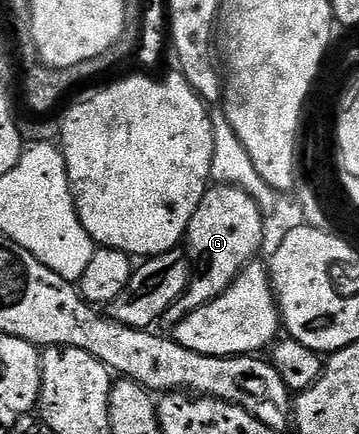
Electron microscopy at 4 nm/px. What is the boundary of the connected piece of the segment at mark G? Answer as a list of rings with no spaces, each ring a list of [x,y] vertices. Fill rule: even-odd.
[[[211,185],[196,212],[192,212],[192,220],[188,220],[186,229],[184,249],[192,263],[190,288],[175,300],[172,308],[168,308],[161,325],[176,327],[180,320],[196,312],[196,308],[219,298],[236,280],[239,272],[259,257],[258,249],[262,246],[265,234],[268,234],[268,226],[262,210],[256,200],[248,196],[248,192],[235,186]]]

